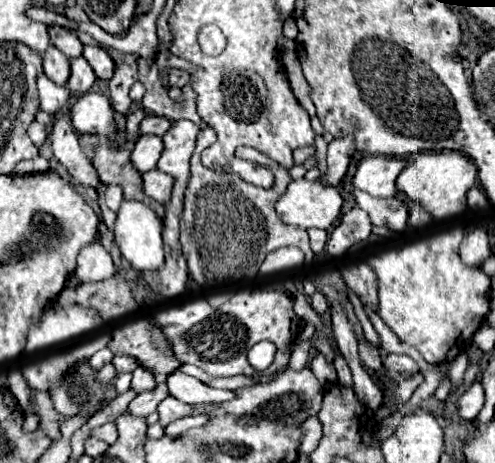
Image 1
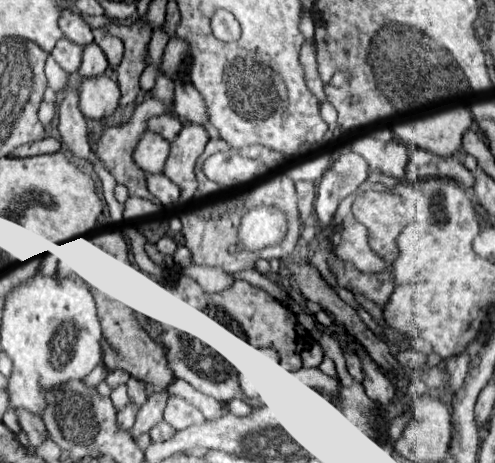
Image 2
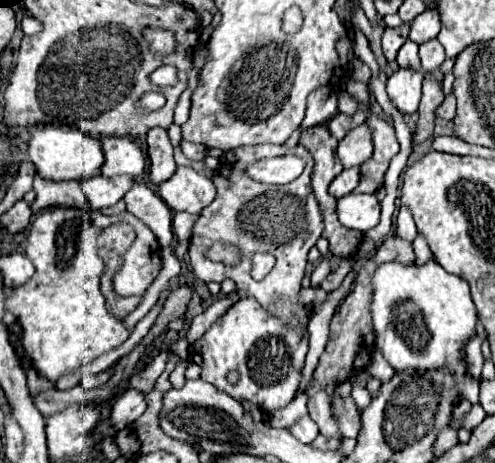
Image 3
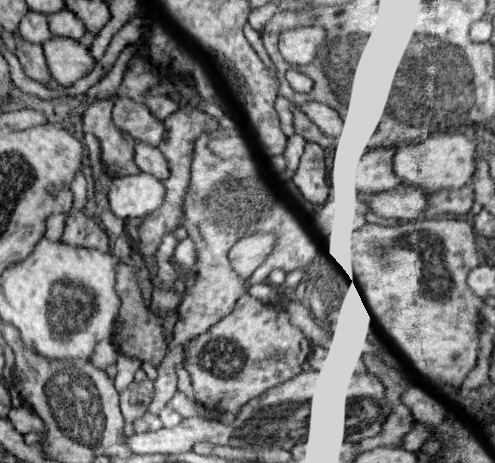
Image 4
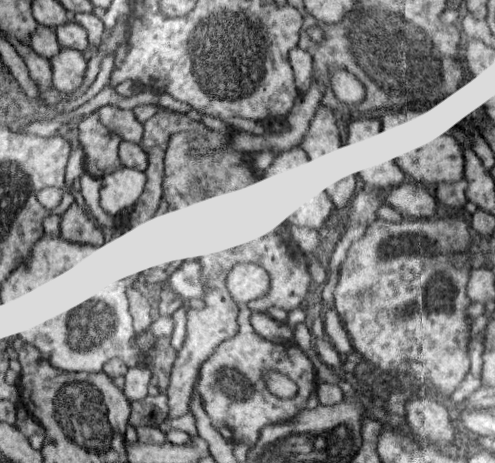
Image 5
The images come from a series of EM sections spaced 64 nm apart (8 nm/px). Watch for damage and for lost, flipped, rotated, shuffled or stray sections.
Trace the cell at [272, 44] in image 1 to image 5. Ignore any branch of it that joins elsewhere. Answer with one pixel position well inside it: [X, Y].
[230, 54]

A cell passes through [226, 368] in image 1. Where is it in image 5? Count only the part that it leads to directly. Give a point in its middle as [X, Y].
[235, 396]

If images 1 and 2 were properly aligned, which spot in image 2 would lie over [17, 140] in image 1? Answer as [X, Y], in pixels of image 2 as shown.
[27, 123]

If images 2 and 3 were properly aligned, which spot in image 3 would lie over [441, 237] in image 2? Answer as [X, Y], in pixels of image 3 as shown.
[62, 265]

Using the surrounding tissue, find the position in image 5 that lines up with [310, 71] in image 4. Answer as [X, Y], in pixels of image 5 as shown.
[331, 27]

